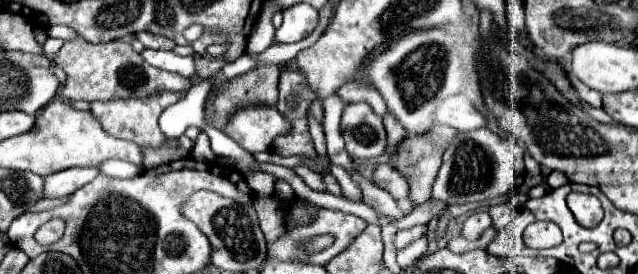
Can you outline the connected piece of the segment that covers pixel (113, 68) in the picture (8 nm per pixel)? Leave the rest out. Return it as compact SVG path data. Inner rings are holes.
M83 37L69 39L61 47L57 63L67 73L67 83L63 85L59 95L69 101L113 101L129 97L151 97L165 91L185 93L195 85L189 77L147 65L127 41L109 41L95 45Z

